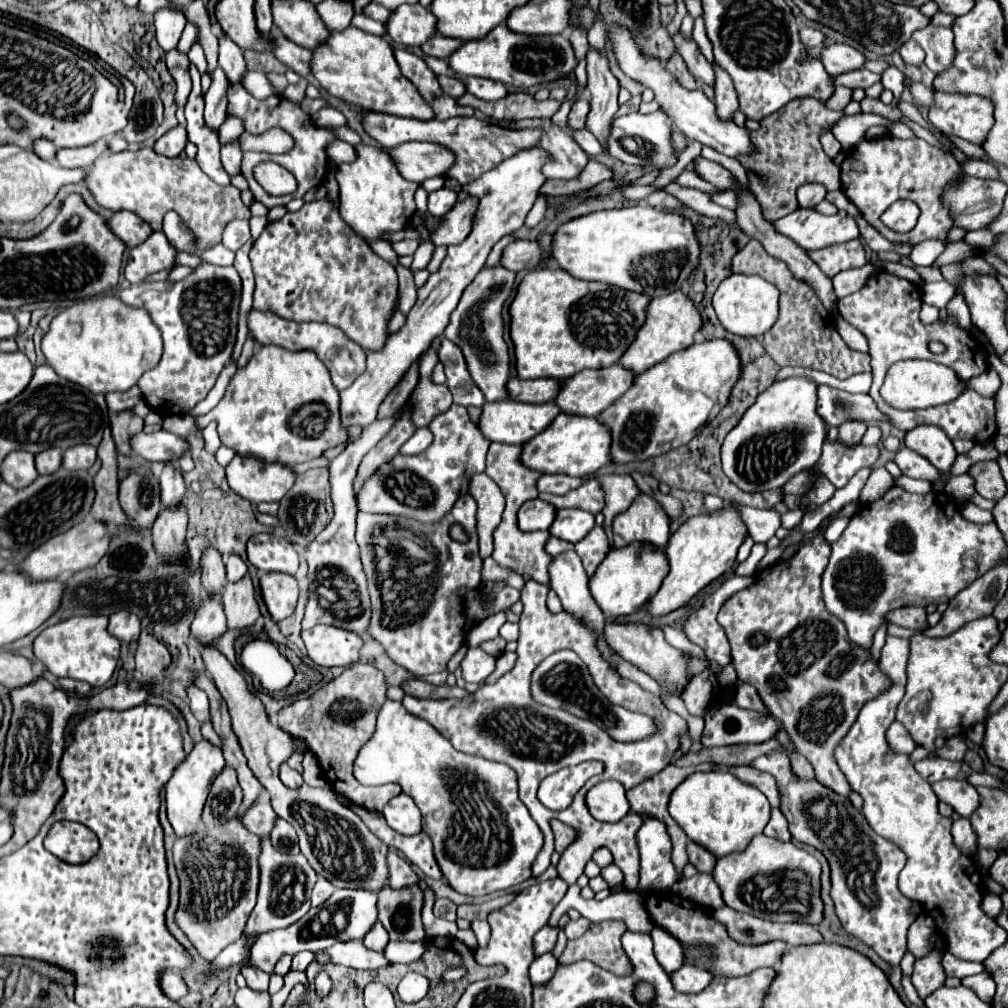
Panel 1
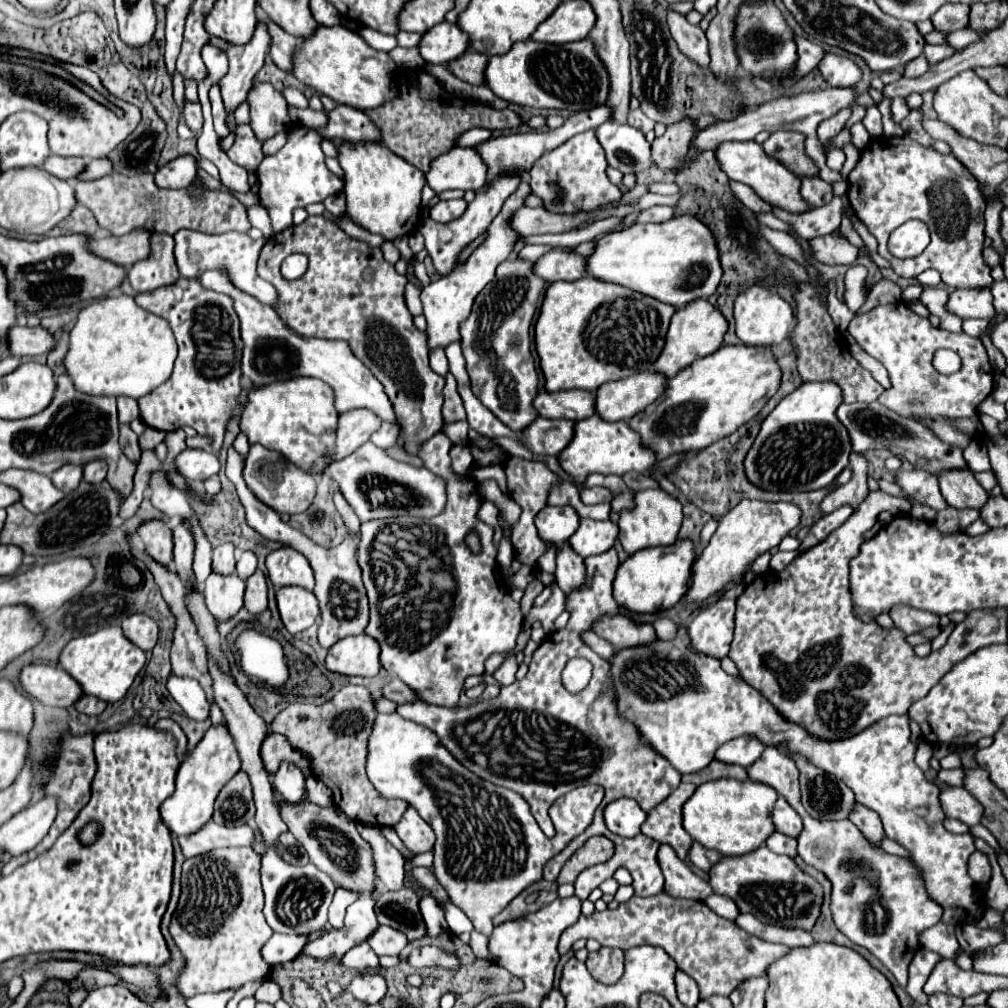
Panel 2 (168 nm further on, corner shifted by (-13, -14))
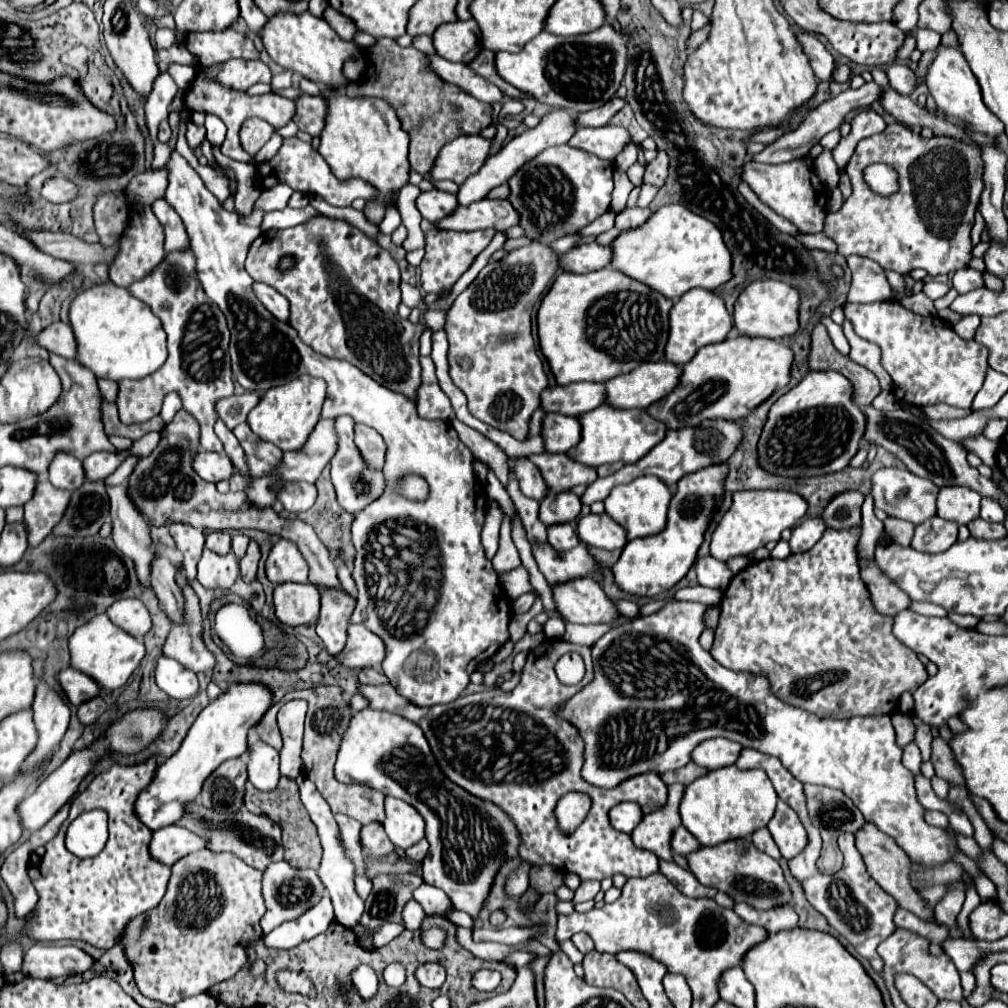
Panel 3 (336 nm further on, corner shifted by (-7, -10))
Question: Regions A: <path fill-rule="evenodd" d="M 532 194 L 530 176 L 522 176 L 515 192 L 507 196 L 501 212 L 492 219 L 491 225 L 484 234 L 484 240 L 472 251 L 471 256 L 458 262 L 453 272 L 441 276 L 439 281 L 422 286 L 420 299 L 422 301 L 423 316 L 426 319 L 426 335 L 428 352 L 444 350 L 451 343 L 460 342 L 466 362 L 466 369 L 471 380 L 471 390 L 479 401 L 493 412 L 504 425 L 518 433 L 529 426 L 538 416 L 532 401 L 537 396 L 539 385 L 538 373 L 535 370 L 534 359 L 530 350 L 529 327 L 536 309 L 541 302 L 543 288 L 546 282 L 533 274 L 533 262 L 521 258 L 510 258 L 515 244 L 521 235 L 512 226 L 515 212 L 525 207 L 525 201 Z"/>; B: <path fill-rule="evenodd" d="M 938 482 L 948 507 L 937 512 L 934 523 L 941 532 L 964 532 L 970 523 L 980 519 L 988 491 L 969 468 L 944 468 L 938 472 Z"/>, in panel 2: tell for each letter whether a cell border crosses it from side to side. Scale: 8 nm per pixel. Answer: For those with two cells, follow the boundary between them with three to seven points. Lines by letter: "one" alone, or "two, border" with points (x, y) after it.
A: two, border (509, 258), (495, 270), (494, 277), (474, 298), (470, 313), (459, 329), (460, 341)
B: two, border (948, 506), (950, 505), (954, 508), (976, 507), (979, 509)

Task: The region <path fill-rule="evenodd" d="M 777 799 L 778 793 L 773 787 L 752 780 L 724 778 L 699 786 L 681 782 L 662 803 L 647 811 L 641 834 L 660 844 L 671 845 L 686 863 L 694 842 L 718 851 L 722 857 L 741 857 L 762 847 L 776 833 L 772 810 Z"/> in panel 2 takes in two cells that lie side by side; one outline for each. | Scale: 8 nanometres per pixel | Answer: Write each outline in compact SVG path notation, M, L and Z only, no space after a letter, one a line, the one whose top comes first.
M731 778L708 781L704 785L697 786L693 795L682 807L682 824L687 834L707 849L718 851L722 857L741 857L748 855L766 844L772 833L776 833L773 824L772 810L778 799L778 793L773 787L756 781L737 781Z
M681 782L662 803L647 811L646 821L641 825L641 834L660 844L671 845L679 859L686 863L694 839L683 828L682 807L695 793L697 786Z

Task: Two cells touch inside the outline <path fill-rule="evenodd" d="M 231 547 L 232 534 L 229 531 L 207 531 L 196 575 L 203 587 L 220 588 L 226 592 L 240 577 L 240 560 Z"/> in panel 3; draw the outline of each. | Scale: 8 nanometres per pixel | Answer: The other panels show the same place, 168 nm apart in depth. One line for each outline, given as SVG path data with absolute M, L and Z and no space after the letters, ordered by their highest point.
M207 531L204 548L214 553L225 555L232 547L232 534L229 531Z
M204 548L197 565L196 578L208 588L220 588L226 592L240 577L240 560L229 550L225 555L214 553Z

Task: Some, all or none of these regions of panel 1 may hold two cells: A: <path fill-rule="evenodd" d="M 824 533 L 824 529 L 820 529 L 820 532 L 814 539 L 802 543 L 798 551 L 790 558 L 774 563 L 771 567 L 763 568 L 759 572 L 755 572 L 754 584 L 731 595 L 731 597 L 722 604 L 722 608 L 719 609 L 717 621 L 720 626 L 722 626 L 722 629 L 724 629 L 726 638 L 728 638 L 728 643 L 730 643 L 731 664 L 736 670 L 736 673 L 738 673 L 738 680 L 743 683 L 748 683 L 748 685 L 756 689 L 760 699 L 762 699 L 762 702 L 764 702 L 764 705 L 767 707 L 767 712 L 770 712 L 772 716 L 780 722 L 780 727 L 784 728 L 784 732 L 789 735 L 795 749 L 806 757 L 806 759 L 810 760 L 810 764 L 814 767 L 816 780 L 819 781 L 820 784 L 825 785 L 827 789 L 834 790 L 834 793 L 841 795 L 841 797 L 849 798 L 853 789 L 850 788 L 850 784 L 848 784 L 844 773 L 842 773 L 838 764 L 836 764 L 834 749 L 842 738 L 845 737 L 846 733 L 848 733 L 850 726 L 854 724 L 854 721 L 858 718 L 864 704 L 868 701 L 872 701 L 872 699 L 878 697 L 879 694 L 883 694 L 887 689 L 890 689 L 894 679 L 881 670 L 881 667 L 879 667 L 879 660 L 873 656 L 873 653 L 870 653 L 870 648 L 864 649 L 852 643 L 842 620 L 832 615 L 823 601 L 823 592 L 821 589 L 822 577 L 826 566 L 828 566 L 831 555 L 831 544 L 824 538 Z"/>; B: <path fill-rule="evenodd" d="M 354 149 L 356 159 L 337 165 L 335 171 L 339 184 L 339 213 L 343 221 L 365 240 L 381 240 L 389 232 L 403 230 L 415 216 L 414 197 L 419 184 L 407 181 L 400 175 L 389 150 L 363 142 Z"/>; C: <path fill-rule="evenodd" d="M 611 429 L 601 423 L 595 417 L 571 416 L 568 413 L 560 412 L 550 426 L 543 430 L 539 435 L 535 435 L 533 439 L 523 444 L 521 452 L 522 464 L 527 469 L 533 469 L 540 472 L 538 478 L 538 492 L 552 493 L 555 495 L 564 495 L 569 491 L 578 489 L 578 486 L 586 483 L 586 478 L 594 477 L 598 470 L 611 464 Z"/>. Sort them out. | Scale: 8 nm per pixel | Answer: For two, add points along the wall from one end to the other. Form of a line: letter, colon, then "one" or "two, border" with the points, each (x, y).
A: one
B: one
C: two, border (541, 474), (566, 472), (571, 476), (583, 477), (585, 479)

